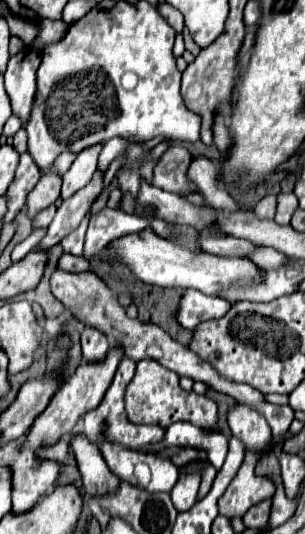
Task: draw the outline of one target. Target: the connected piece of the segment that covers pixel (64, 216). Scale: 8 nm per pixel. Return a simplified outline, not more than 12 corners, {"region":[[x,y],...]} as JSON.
{"region":[[103,177],[73,197],[59,203],[59,209],[37,243],[37,251],[47,251],[61,243],[99,197]]}

